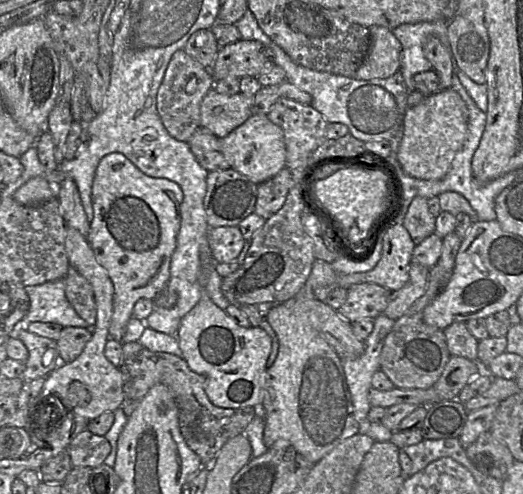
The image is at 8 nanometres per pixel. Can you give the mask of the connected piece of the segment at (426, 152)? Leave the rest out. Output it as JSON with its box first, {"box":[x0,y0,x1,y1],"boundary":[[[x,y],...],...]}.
{"box":[398,89,468,180],"boundary":[[[454,89],[441,90],[419,104],[407,107],[403,120],[403,137],[398,150],[402,170],[421,180],[440,180],[462,148],[468,135],[467,107]]]}

